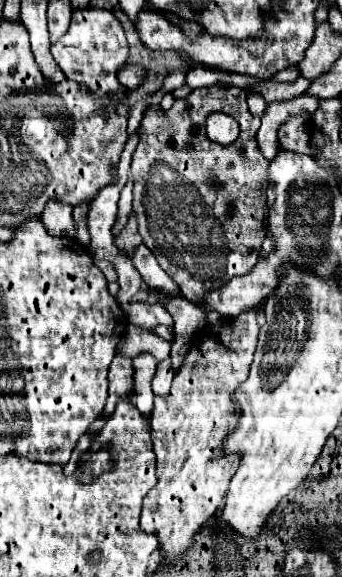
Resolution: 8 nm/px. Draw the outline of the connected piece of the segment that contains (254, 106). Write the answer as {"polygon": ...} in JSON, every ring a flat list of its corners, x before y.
{"polygon":[[250,92,247,96,247,104,249,111,251,111,253,115,263,115,265,107,267,107,264,97,261,97,259,93]]}

